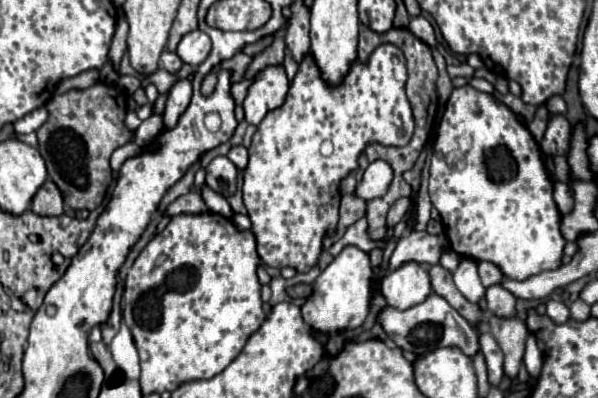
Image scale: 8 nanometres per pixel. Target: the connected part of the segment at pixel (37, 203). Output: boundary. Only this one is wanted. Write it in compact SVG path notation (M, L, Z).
M48 179L32 199L32 211L38 215L62 215L64 201L58 187Z

